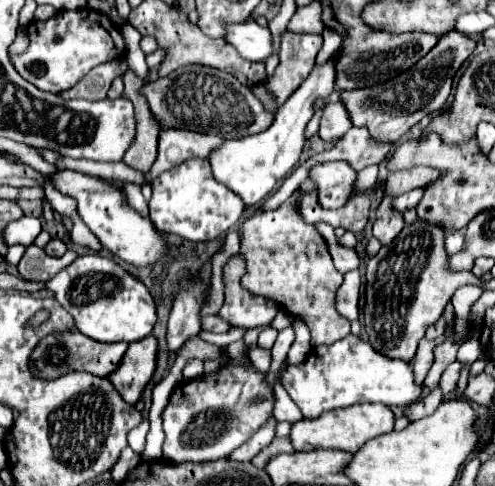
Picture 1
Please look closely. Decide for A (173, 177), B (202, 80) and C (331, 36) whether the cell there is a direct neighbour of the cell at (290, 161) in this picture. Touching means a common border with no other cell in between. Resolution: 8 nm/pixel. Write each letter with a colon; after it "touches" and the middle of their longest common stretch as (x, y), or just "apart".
A: touches (224, 184)
B: touches (252, 134)
C: touches (328, 56)

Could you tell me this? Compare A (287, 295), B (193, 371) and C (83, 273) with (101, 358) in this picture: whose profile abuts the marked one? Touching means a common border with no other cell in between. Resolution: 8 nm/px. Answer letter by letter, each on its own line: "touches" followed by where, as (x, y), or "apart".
A: apart
B: apart
C: touches (100, 340)

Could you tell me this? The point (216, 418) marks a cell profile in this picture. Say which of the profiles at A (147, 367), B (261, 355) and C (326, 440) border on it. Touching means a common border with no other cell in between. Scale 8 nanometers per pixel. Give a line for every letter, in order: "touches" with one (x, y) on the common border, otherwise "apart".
A: apart
B: touches (257, 369)
C: apart

